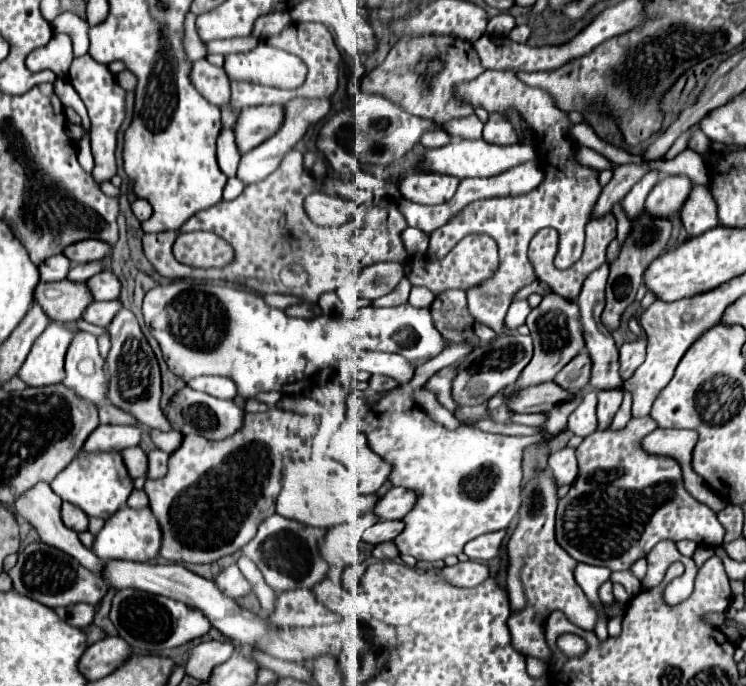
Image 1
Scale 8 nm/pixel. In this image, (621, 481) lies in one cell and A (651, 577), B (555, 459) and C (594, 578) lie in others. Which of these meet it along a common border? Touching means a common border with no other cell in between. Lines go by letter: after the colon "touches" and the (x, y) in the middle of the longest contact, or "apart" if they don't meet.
A: touches (657, 544)
B: touches (577, 466)
C: touches (595, 565)

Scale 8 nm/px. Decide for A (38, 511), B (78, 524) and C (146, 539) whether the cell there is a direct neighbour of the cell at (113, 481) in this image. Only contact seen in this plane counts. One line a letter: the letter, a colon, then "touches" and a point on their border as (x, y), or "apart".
A: touches (55, 492)
B: touches (77, 507)
C: touches (115, 512)

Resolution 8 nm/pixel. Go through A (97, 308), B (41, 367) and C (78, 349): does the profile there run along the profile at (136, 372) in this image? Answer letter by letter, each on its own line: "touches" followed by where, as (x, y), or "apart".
A: touches (113, 317)
B: apart
C: touches (107, 380)

